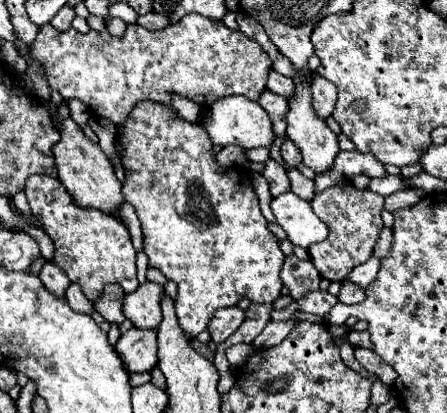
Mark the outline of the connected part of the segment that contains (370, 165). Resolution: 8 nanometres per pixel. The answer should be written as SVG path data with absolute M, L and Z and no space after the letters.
M340 152L336 156L336 164L332 166L332 172L326 172L324 176L314 178L314 194L320 194L322 190L334 186L336 182L350 182L354 174L366 174L370 178L380 178L386 174L384 164L376 160L372 154L362 152Z

